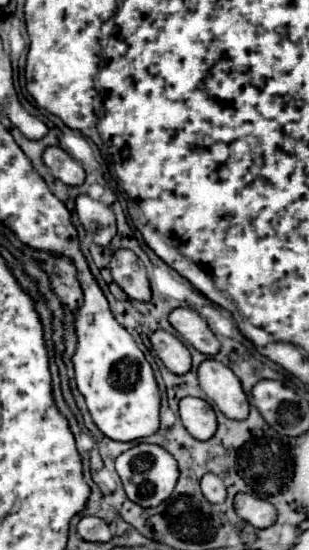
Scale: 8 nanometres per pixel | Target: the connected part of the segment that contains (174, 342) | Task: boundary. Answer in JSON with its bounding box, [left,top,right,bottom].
[151,330,191,374]

